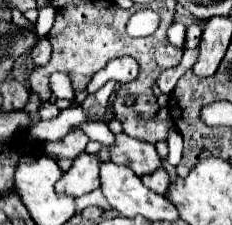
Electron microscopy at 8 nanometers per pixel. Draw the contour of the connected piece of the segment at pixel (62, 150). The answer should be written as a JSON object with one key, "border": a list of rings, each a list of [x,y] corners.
{"border":[[[77,130],[77,132],[69,134],[69,136],[65,136],[63,140],[45,142],[43,144],[43,152],[47,156],[59,156],[59,158],[63,156],[63,158],[71,158],[73,160],[77,154],[81,154],[85,150],[87,142],[89,142],[87,134],[81,132],[81,130]]]}

